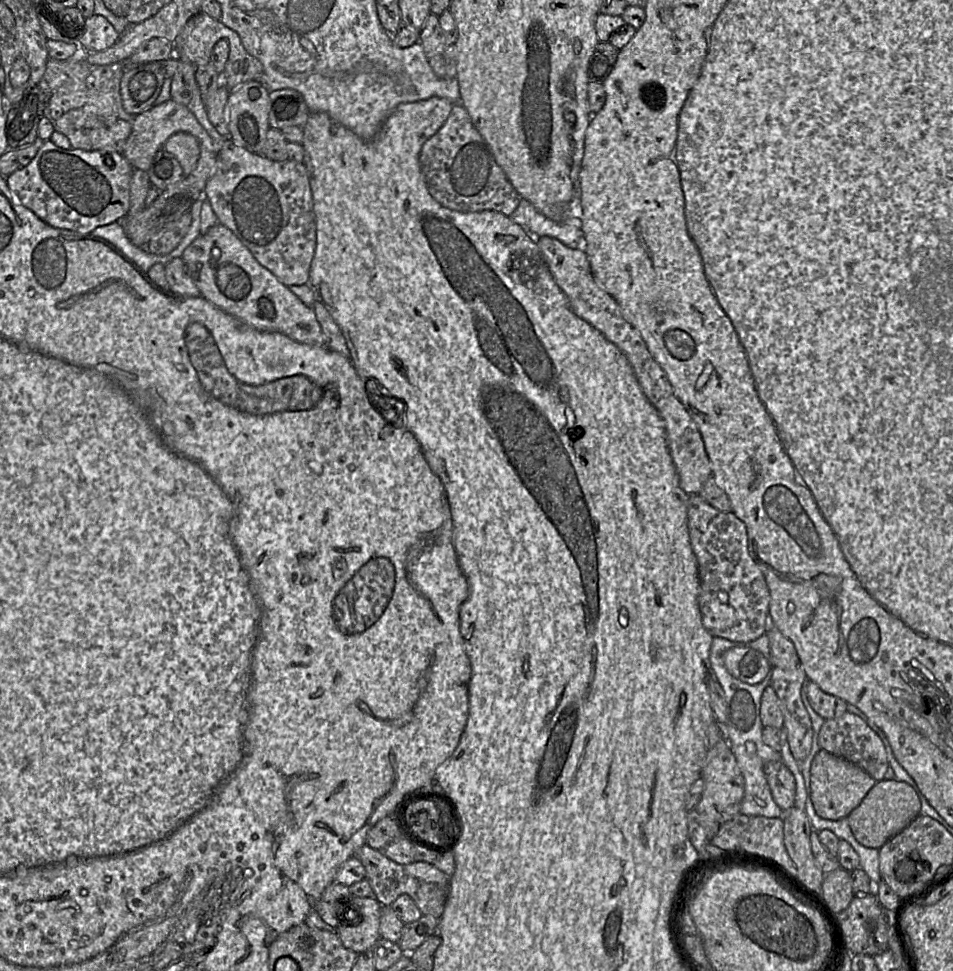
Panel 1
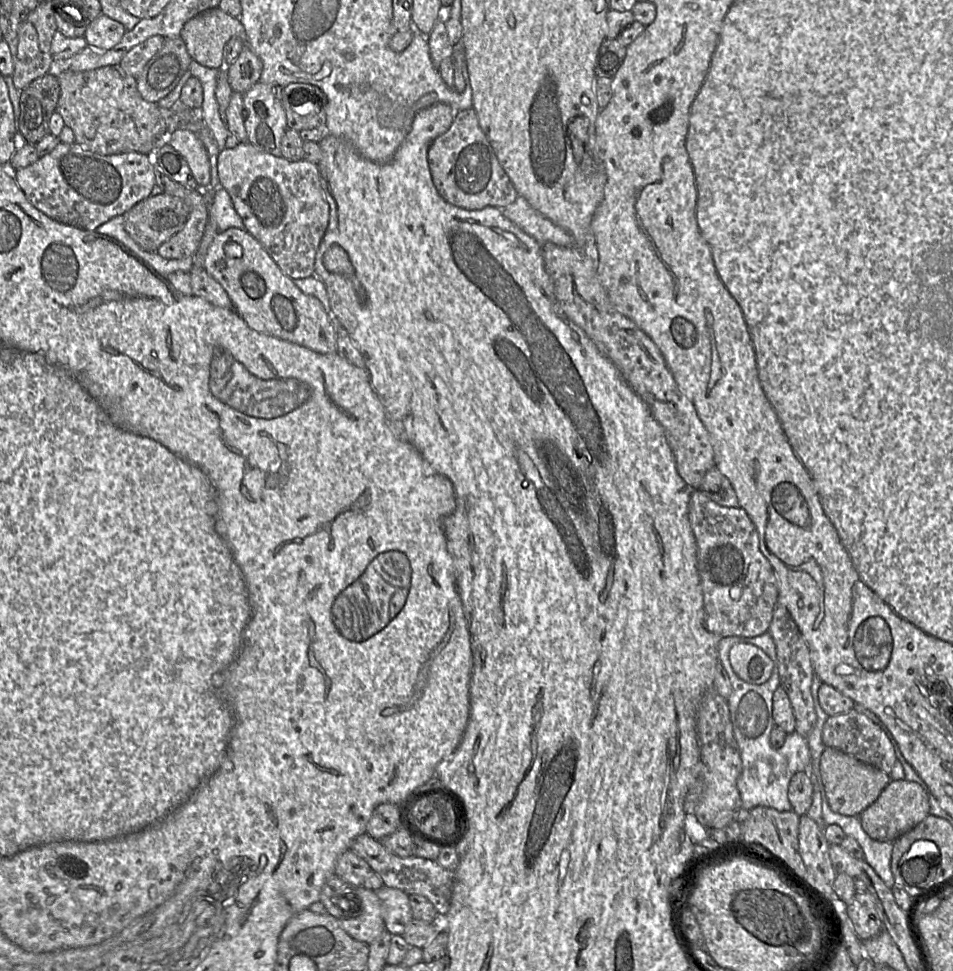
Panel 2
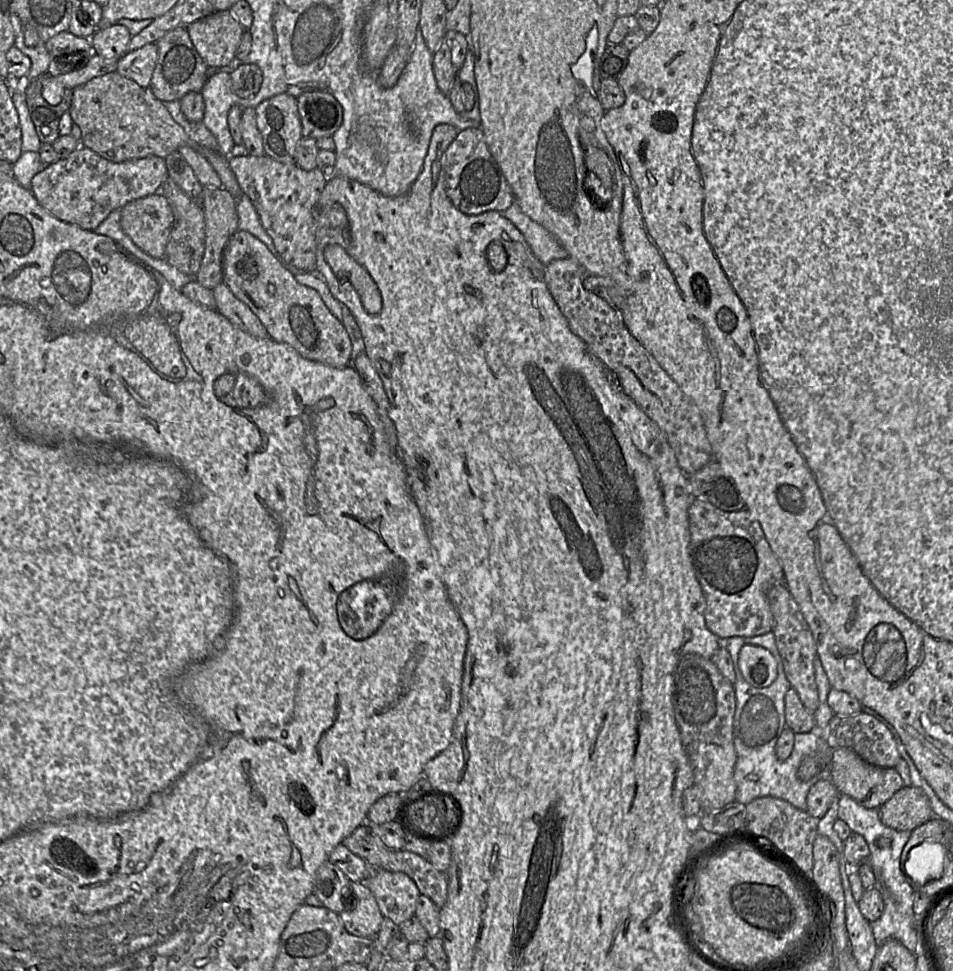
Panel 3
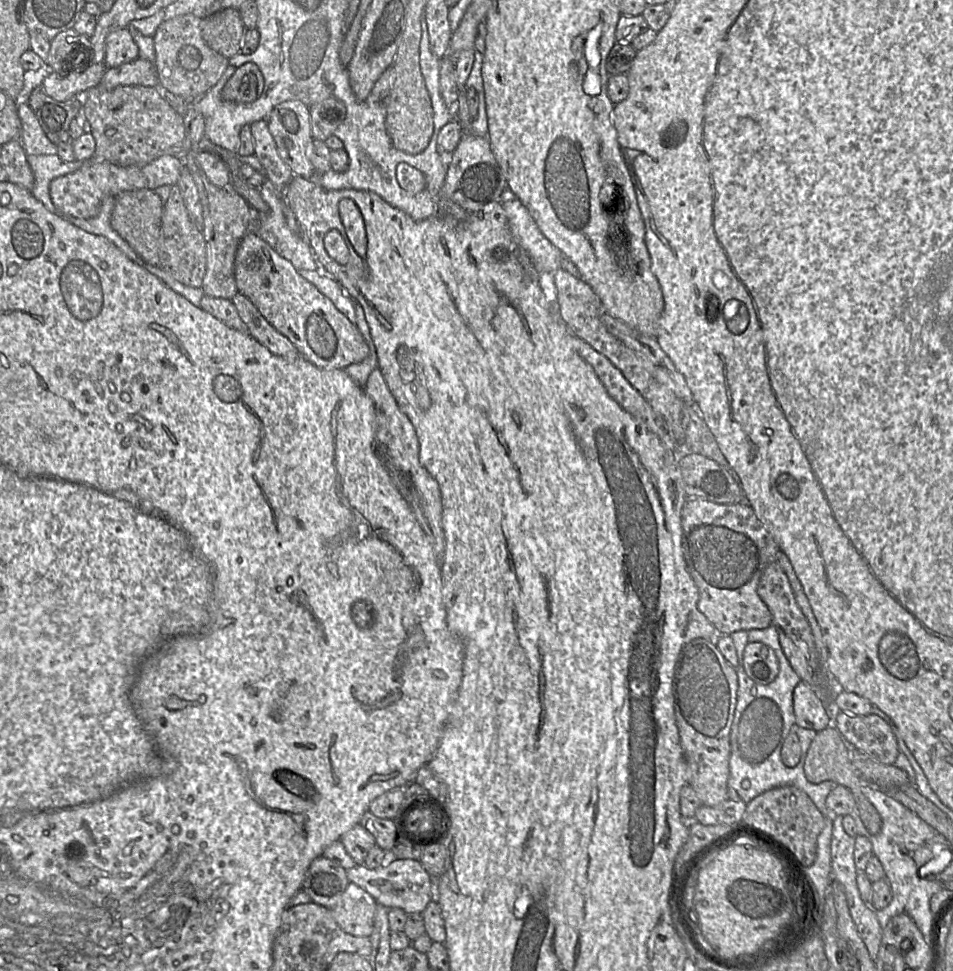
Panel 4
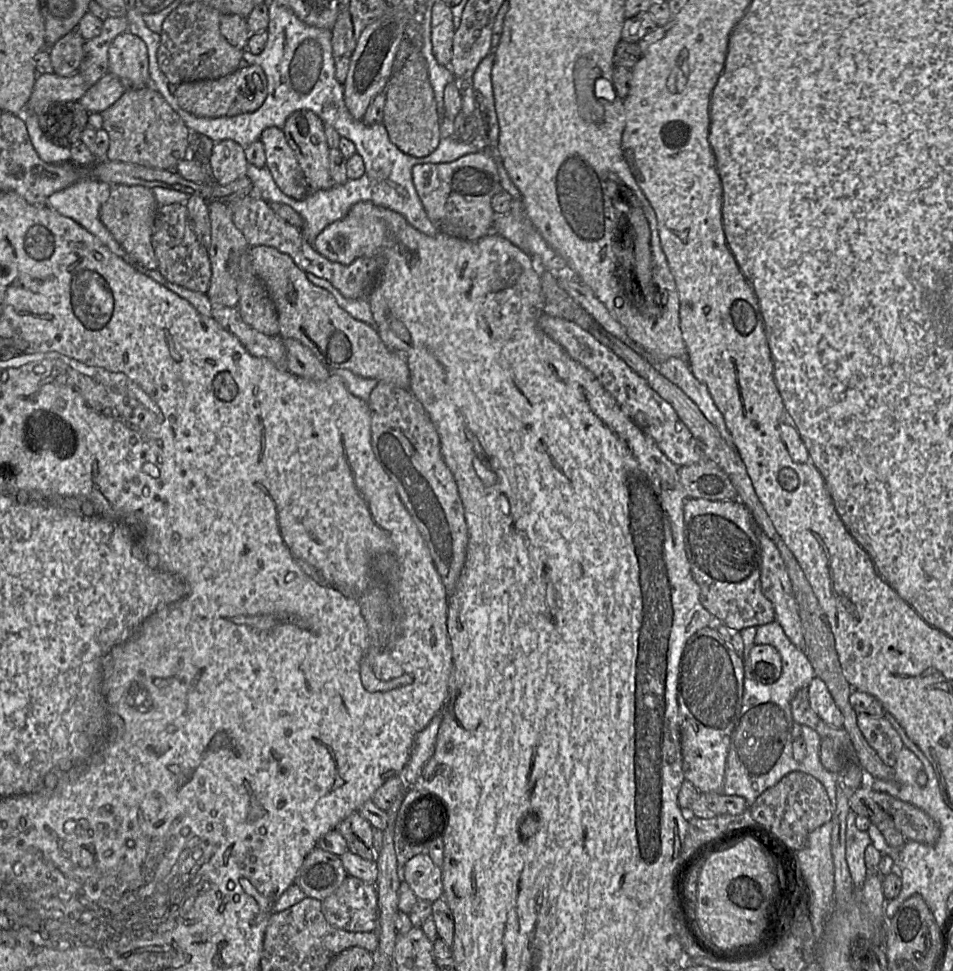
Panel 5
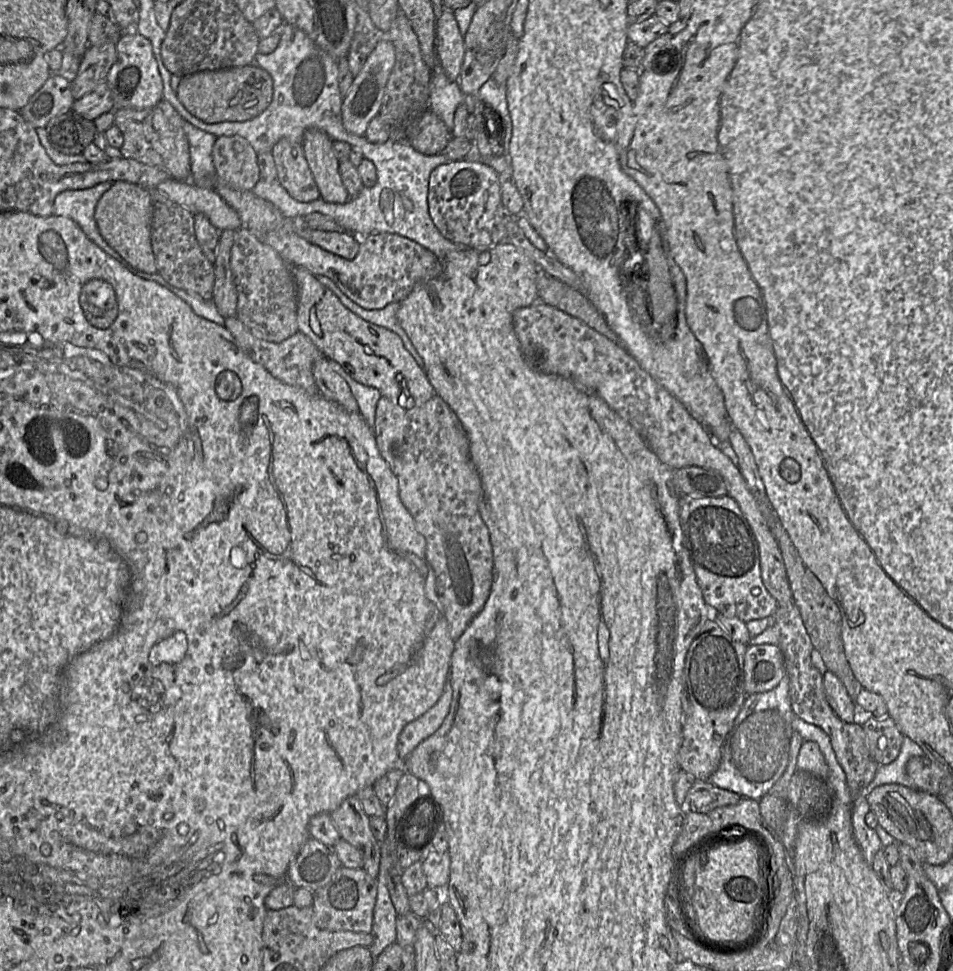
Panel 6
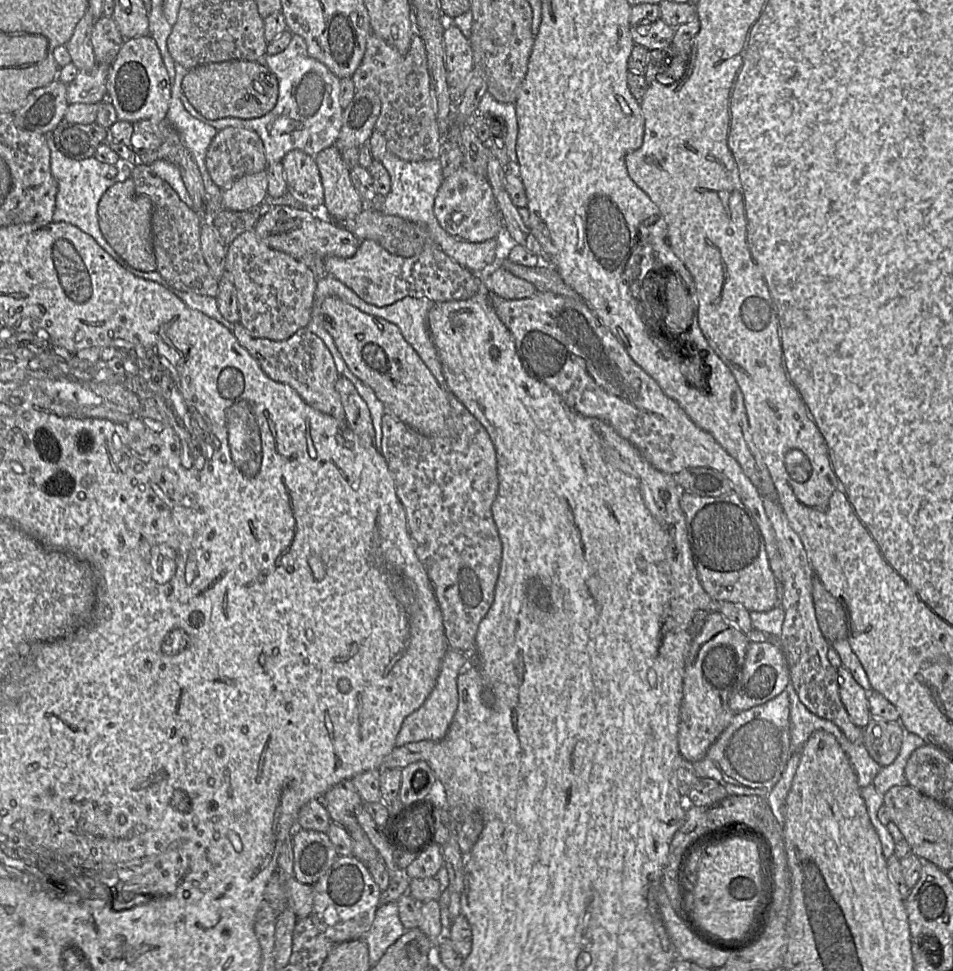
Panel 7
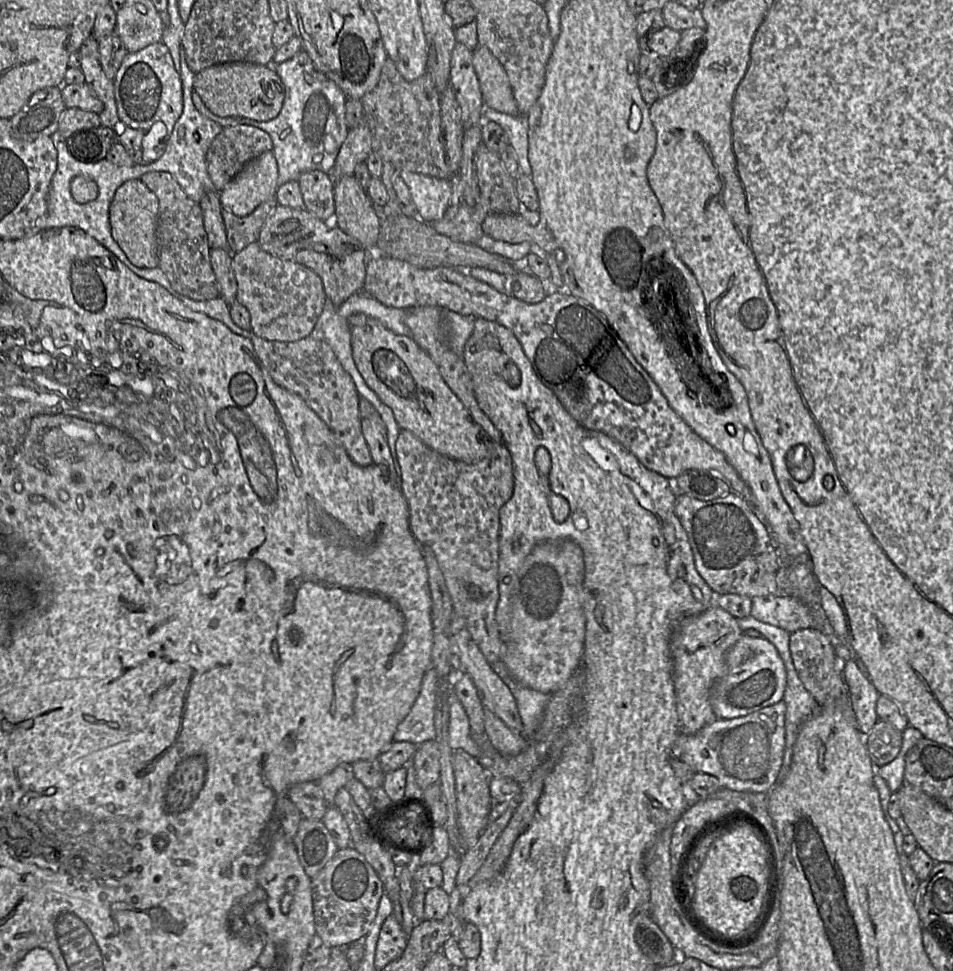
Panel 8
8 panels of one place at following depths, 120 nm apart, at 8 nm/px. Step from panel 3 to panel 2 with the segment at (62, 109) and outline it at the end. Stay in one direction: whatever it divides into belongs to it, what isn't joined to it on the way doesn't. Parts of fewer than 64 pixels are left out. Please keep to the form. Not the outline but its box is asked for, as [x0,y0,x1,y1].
[17,70,59,144]

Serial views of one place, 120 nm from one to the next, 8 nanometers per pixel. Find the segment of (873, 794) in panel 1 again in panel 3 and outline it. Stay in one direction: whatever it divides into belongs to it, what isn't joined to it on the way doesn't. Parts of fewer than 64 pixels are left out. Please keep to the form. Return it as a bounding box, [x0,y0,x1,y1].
[878,785,933,831]

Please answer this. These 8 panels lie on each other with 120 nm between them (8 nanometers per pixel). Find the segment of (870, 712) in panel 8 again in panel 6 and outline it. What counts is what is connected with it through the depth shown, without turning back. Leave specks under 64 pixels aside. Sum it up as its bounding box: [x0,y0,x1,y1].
[823,671,859,723]

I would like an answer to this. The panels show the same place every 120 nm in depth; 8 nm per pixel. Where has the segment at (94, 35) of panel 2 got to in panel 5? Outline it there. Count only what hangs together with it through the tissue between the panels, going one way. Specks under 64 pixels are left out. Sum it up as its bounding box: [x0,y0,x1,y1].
[108,31,150,89]

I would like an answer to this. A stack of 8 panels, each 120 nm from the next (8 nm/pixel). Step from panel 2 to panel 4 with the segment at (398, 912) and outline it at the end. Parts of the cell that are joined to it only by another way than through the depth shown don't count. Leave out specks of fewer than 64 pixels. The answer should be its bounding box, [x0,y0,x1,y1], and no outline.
[346,857,435,914]

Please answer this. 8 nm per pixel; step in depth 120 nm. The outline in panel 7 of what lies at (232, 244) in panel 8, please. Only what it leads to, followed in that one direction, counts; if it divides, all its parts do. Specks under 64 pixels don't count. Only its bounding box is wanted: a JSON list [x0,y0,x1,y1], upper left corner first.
[212,202,265,246]

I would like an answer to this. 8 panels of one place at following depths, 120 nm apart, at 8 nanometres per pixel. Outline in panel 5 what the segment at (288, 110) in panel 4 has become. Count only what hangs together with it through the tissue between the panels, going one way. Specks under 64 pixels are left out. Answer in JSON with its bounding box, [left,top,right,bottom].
[282,110,333,190]

